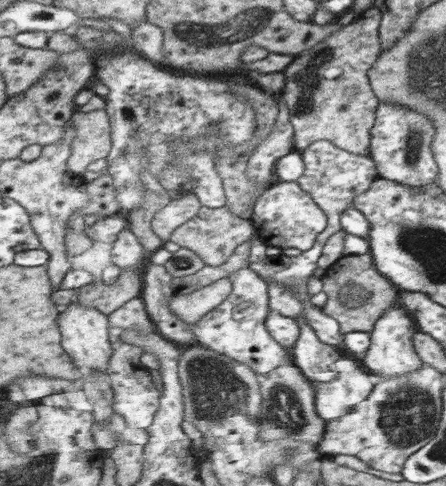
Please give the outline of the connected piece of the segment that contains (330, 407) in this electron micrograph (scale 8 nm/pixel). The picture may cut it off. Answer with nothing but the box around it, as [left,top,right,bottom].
[314,356,374,422]

